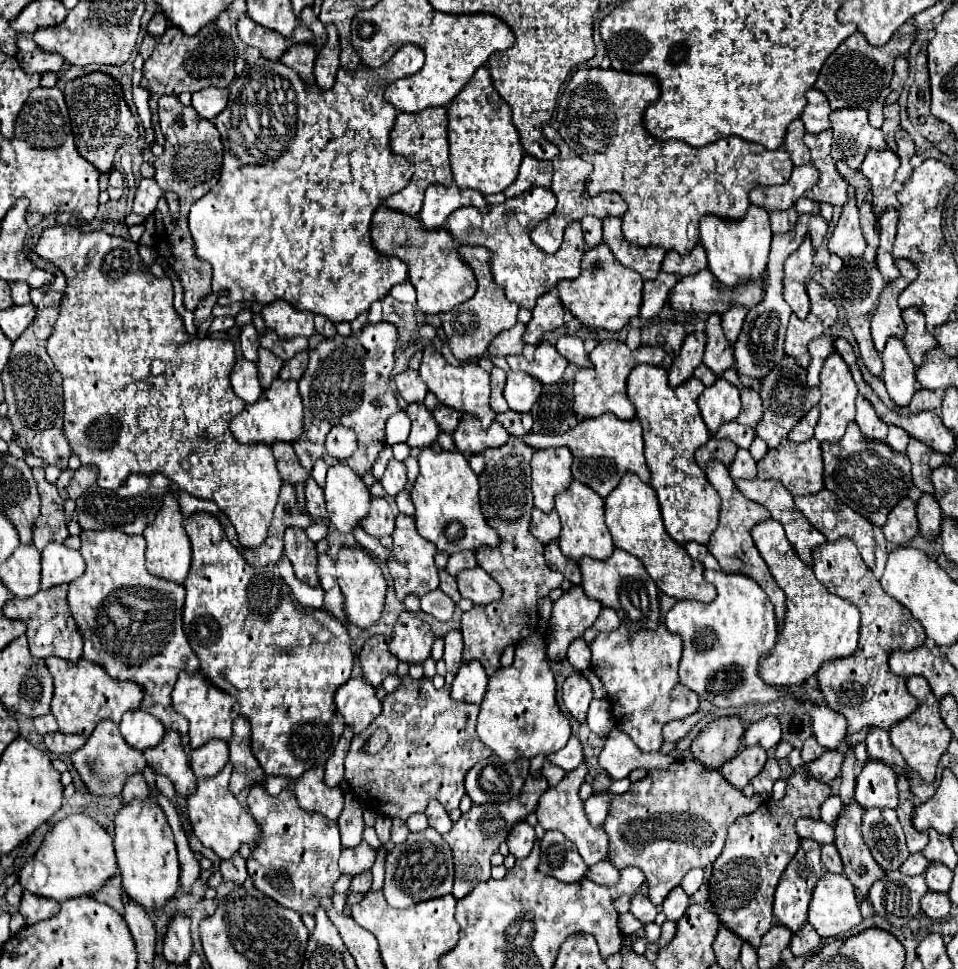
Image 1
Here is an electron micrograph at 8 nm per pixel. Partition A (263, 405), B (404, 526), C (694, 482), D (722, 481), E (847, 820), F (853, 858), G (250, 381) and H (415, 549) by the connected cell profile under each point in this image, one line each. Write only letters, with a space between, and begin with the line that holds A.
A
B H
C
D
E F
G

